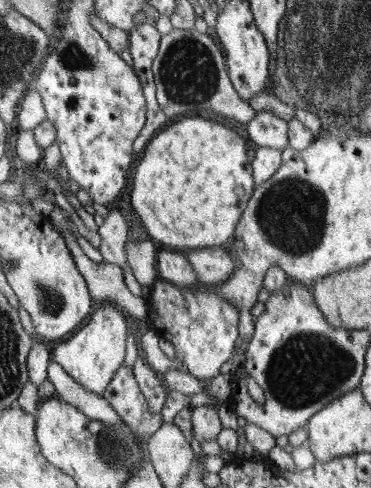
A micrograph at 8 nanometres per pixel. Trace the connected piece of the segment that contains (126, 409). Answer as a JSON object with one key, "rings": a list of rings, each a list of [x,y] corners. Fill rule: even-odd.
{"rings":[[[122,364],[103,395],[110,405],[140,438],[150,438],[165,423],[164,415],[150,411],[148,399],[142,393],[132,370]]]}

